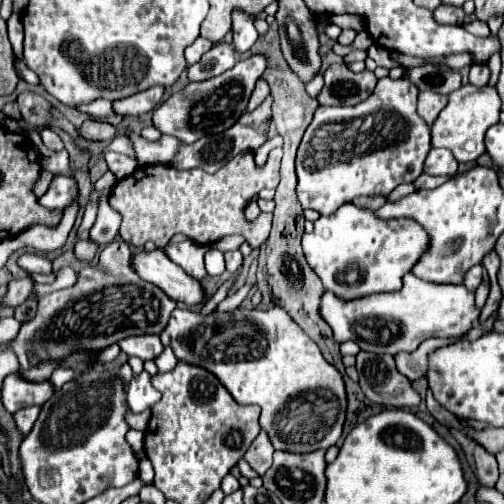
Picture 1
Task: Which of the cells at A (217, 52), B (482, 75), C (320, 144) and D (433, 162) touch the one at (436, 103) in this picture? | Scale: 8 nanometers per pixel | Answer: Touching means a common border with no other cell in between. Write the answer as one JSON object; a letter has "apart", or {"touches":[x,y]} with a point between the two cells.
{"A":"apart","B":"apart","C":{"touches":[418,112]},"D":"apart"}

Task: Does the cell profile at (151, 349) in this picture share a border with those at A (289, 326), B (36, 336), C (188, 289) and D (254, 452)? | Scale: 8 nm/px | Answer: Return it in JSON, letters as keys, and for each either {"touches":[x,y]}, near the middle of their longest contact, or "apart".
{"A":{"touches":[161,341]},"B":{"touches":[137,335]},"C":"apart","D":"apart"}

